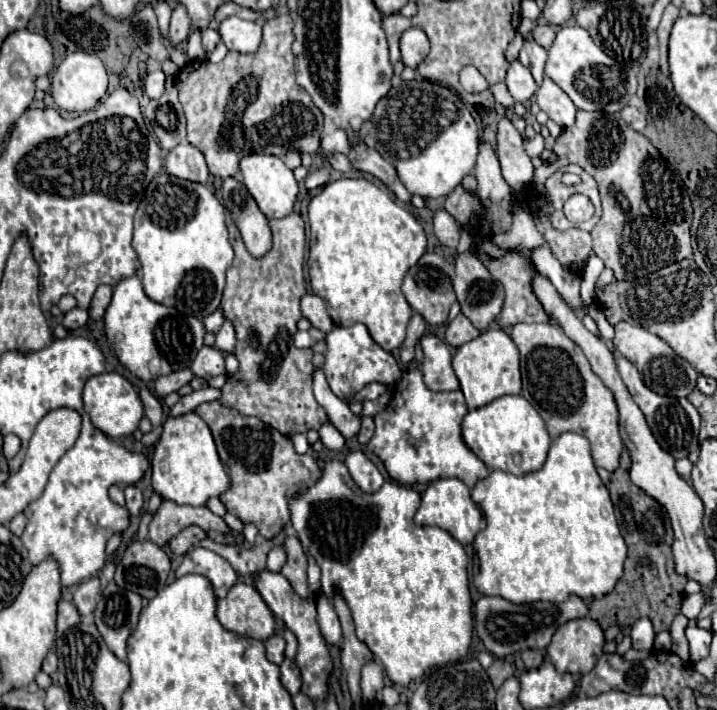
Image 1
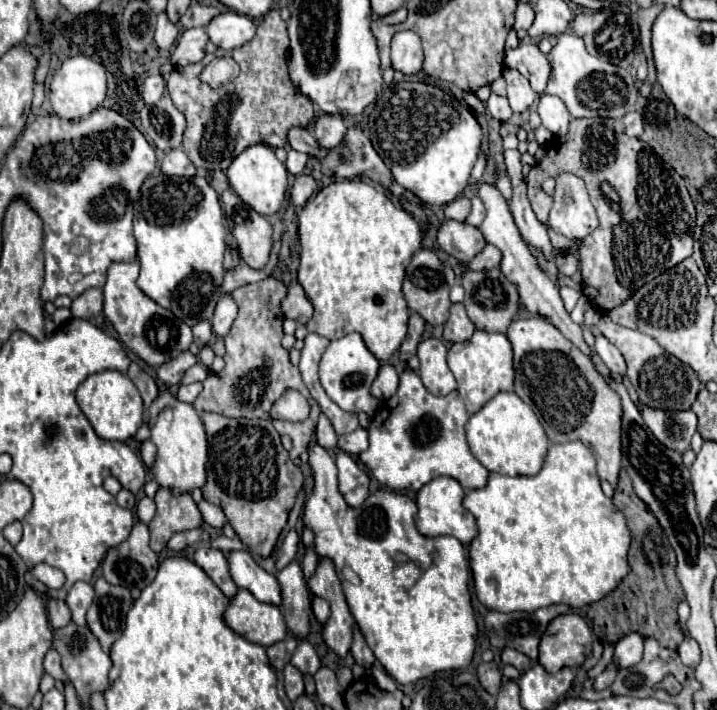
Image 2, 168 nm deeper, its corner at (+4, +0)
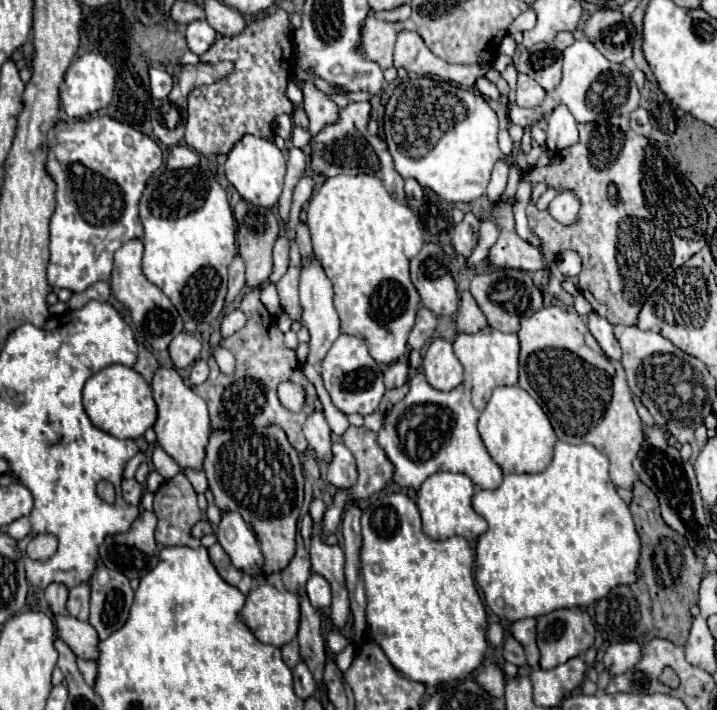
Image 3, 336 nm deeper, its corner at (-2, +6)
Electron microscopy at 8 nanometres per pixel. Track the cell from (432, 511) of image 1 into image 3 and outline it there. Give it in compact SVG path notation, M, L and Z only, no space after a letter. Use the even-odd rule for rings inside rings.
M436 472L428 476L418 490L416 506L422 516L426 536L434 540L446 540L452 536L462 536L466 540L478 540L482 532L486 532L488 524L482 516L478 516L472 508L472 494L474 484L466 474L452 474L452 472Z

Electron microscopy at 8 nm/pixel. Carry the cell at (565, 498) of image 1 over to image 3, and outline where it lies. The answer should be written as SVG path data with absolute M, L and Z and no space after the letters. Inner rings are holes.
M556 442L552 464L544 472L540 472L540 474L506 474L500 488L476 492L472 498L472 506L488 522L488 530L478 538L478 546L476 546L476 582L484 592L488 608L506 622L516 622L522 618L540 618L540 616L550 614L550 612L560 610L560 608L590 606L592 602L598 602L600 598L604 598L618 584L634 584L636 582L636 562L640 556L640 538L636 534L634 520L632 520L628 506L618 496L614 484L608 478L606 456L590 444Z

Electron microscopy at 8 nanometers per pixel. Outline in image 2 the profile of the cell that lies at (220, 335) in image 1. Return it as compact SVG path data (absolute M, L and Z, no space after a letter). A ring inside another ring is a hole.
M226 294L218 300L218 306L216 306L216 312L212 318L212 328L220 338L224 338L234 320L236 320L236 304L230 298L230 294Z

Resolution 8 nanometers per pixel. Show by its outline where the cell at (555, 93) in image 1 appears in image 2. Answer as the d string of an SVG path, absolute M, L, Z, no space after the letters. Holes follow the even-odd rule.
M542 94L540 102L538 102L538 114L542 118L542 124L554 132L556 136L562 136L568 132L568 122L570 122L570 114L568 108L564 106L564 102L560 102L560 98L556 98L554 94Z

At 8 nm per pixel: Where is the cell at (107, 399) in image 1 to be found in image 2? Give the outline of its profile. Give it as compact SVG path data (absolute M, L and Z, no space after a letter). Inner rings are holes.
M98 372L88 376L76 390L76 400L78 406L82 408L84 416L88 418L88 422L92 424L94 432L100 438L106 440L128 440L136 434L136 430L142 424L142 414L144 414L144 406L142 406L142 398L138 394L138 388L132 384L130 378L126 378L120 372Z

